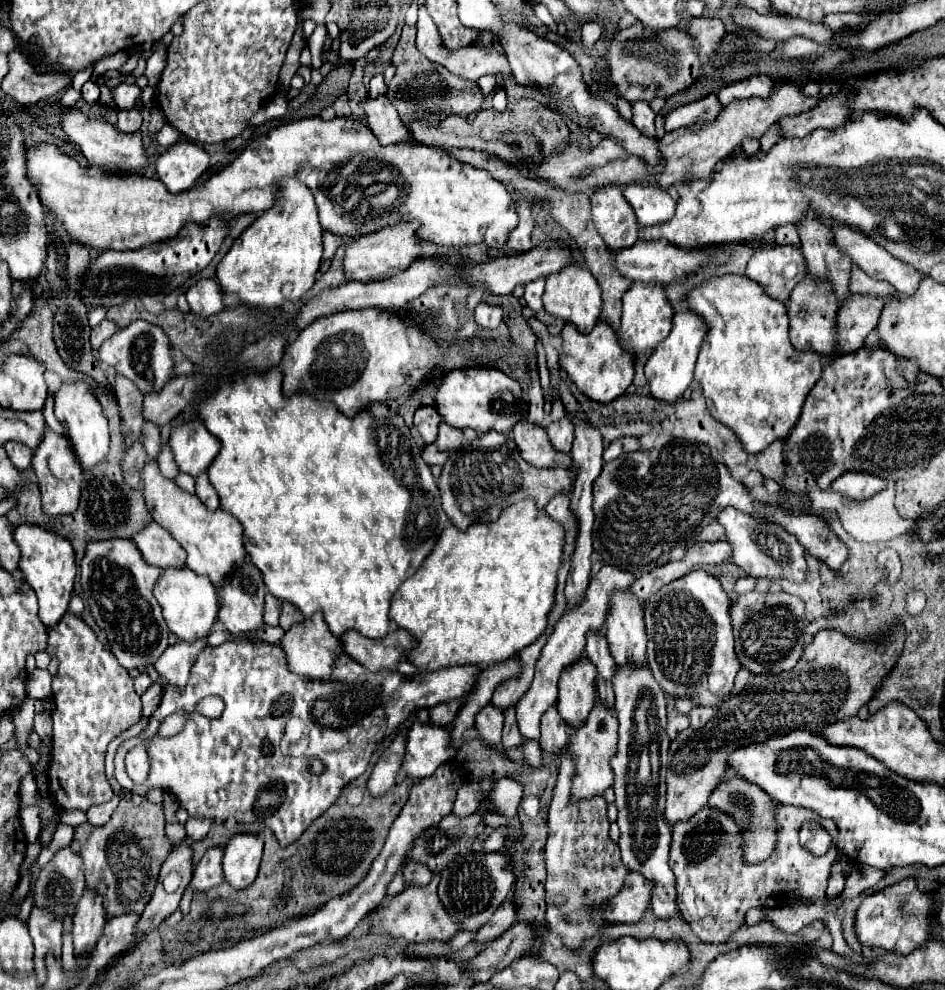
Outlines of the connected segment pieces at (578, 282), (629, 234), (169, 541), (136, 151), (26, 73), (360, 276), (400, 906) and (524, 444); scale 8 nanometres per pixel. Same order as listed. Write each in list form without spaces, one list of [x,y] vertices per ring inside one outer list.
[[[570,265],[568,269],[562,269],[560,273],[554,273],[552,277],[546,277],[546,289],[544,289],[544,309],[564,321],[570,321],[578,327],[580,333],[590,333],[592,327],[600,319],[600,287],[596,285],[596,279],[586,267]]]
[[[620,185],[590,191],[592,219],[610,251],[632,247],[638,241],[638,221],[622,195]]]
[[[154,521],[140,529],[140,533],[136,533],[136,537],[132,539],[148,565],[166,569],[172,565],[180,567],[186,563],[186,553],[184,549],[180,549],[180,543],[174,541],[172,535]]]
[[[64,109],[62,117],[60,117],[60,125],[62,131],[66,133],[68,141],[74,143],[82,155],[88,159],[90,165],[94,167],[106,167],[106,165],[126,165],[126,167],[144,167],[148,157],[142,149],[142,141],[140,141],[140,133],[120,133],[110,121],[106,121],[104,117],[94,117],[88,119],[86,115],[82,115],[80,111],[70,111]]]
[[[12,51],[10,71],[2,81],[2,91],[22,105],[38,103],[40,99],[48,99],[54,93],[66,89],[72,82],[72,73],[68,71],[44,71],[38,73],[24,53]]]
[[[412,221],[396,223],[392,227],[380,229],[378,233],[354,237],[346,247],[344,273],[348,281],[362,281],[362,283],[382,281],[408,269],[408,265],[412,265],[420,257],[422,257],[422,251],[420,251],[420,239],[416,237],[416,225],[412,225]]]
[[[434,875],[432,881],[422,887],[422,885],[408,885],[400,895],[396,895],[390,905],[382,905],[380,909],[376,909],[374,913],[370,913],[368,921],[372,929],[386,929],[392,937],[402,937],[406,941],[448,941],[448,937],[454,937],[460,931],[460,925],[456,925],[456,921],[452,921],[446,913],[446,909],[440,905],[438,901],[438,887],[440,877]]]
[[[520,419],[512,427],[512,439],[520,449],[520,455],[530,465],[536,465],[536,467],[540,467],[540,465],[572,465],[570,455],[556,453],[546,435],[546,429],[536,423]]]

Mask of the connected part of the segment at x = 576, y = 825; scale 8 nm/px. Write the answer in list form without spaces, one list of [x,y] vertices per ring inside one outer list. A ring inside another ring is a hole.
[[[568,747],[562,749],[560,755],[560,775],[554,789],[554,797],[548,811],[548,841],[544,847],[546,861],[546,923],[552,931],[560,933],[562,941],[578,949],[584,939],[596,935],[604,925],[600,915],[594,919],[590,911],[596,911],[606,905],[606,899],[616,895],[622,887],[624,877],[628,875],[628,867],[620,859],[620,849],[608,837],[610,821],[606,817],[606,801],[602,795],[570,801],[572,797],[572,777],[576,775],[576,765]]]

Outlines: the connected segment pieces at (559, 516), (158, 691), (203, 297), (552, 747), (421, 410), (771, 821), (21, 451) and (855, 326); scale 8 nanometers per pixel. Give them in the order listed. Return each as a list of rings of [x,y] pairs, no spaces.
[[[560,493],[560,495],[556,495],[556,497],[548,503],[548,507],[544,509],[544,511],[548,513],[548,517],[552,517],[554,521],[558,521],[558,523],[564,527],[564,531],[566,531],[564,561],[568,561],[568,555],[572,553],[572,551],[570,551],[570,549],[572,549],[572,511],[570,511],[568,503],[570,503],[568,495],[566,495],[566,493]]]
[[[154,683],[144,695],[142,695],[142,709],[144,709],[144,717],[150,717],[154,713],[154,709],[160,705],[160,697],[162,697],[162,687],[158,683]]]
[[[198,279],[190,285],[190,289],[186,291],[186,299],[190,303],[192,313],[208,317],[208,315],[216,315],[218,311],[224,309],[222,303],[222,289],[218,285],[216,279]]]
[[[556,705],[548,709],[542,715],[542,737],[540,737],[540,747],[544,751],[558,751],[568,743],[570,737],[570,725],[560,717]]]
[[[418,407],[414,415],[414,427],[420,431],[426,443],[434,443],[438,435],[438,425],[440,425],[440,415],[434,407]]]
[[[724,773],[724,777],[720,779],[720,785],[712,791],[710,799],[708,799],[708,807],[712,809],[724,809],[726,813],[732,813],[732,817],[736,817],[736,821],[740,821],[740,831],[742,833],[742,847],[744,847],[744,863],[754,865],[760,863],[764,859],[770,857],[772,849],[776,847],[776,801],[772,801],[768,797],[768,793],[764,793],[760,787],[740,779],[734,773]]]
[[[8,441],[4,445],[10,461],[16,465],[16,469],[30,469],[30,461],[32,461],[32,449],[26,447],[24,443],[18,441]]]
[[[852,295],[848,299],[848,305],[842,305],[838,311],[840,351],[836,355],[860,349],[864,345],[866,335],[876,329],[882,309],[884,309],[882,297]]]

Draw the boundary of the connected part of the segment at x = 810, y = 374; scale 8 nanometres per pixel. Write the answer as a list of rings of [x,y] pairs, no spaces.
[[[738,275],[710,279],[708,283],[692,291],[684,305],[702,315],[710,325],[710,331],[698,353],[696,381],[704,391],[708,411],[712,413],[712,417],[738,435],[746,453],[760,453],[772,441],[786,439],[788,431],[796,425],[802,413],[802,405],[810,389],[822,375],[822,355],[792,347],[788,337],[786,305],[768,297],[756,281]]]

